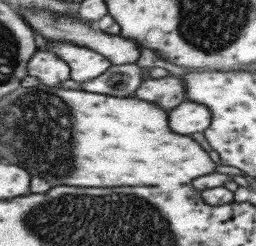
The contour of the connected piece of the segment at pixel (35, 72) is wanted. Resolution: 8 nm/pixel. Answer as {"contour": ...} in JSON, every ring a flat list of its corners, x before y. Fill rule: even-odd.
{"contour":[[46,49,34,51,27,62,27,74,46,87,60,87,60,82,70,78,69,66,56,53]]}

